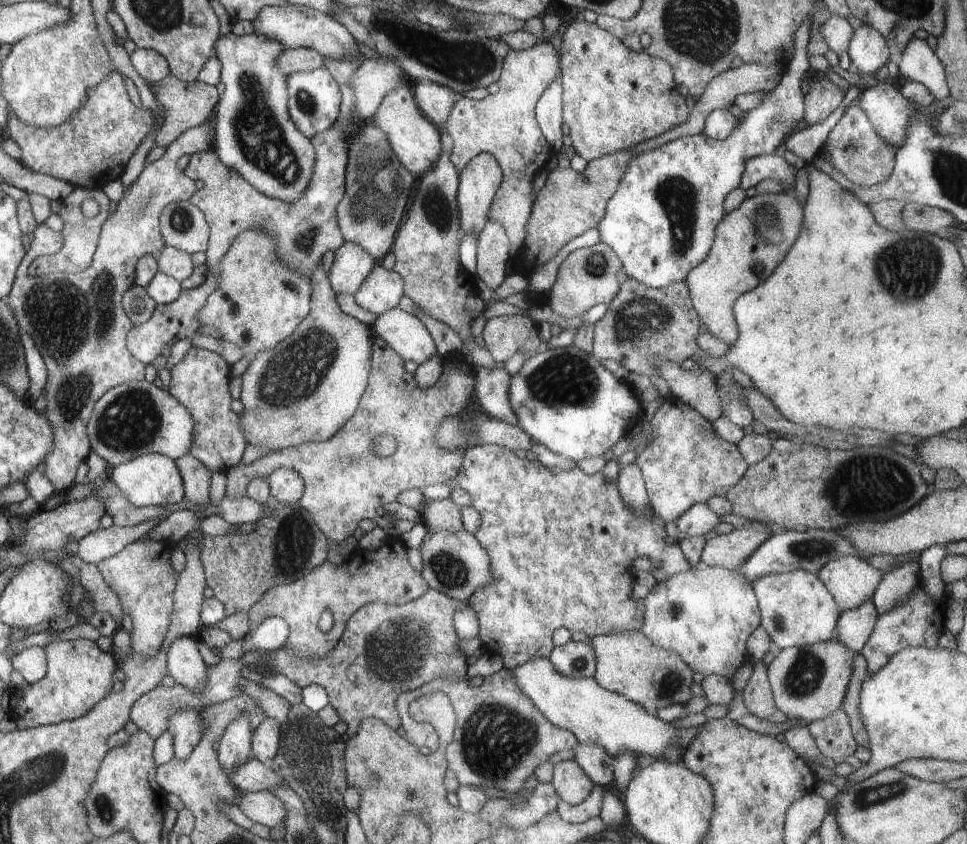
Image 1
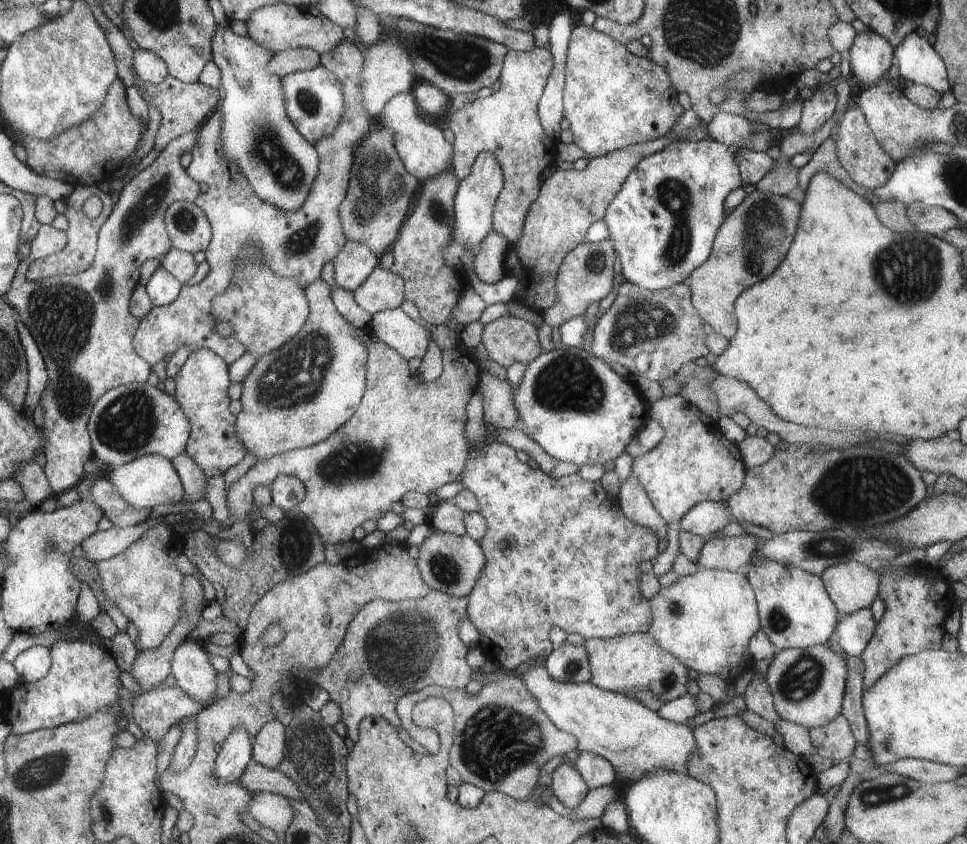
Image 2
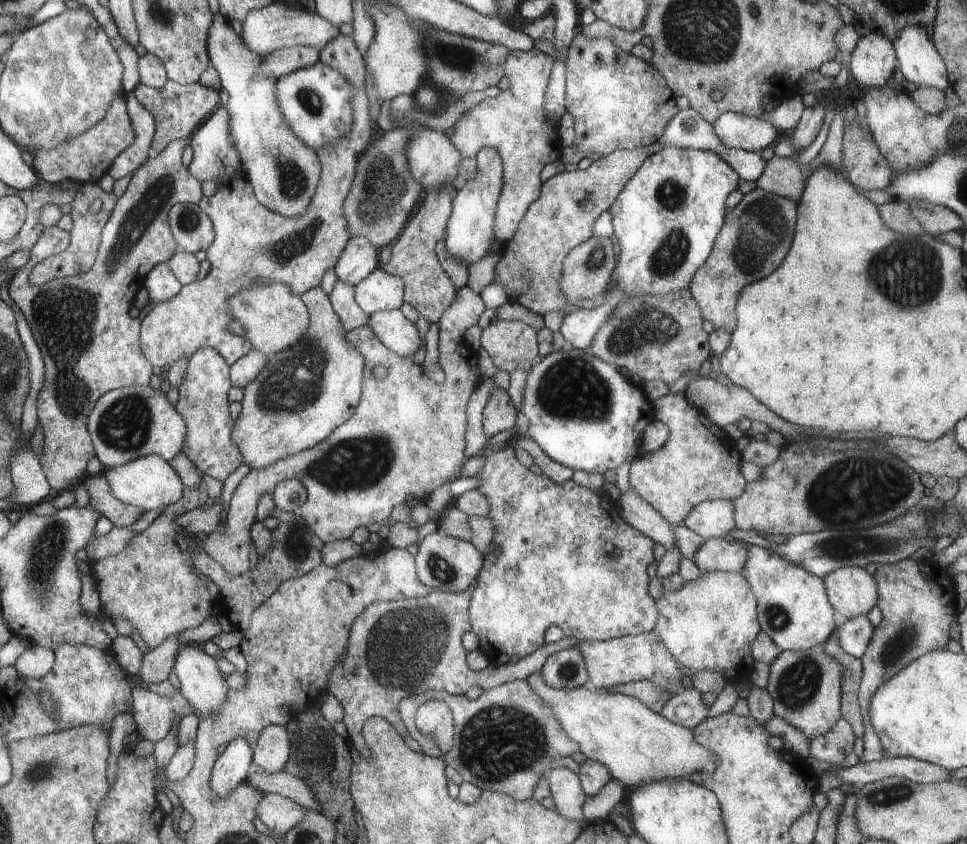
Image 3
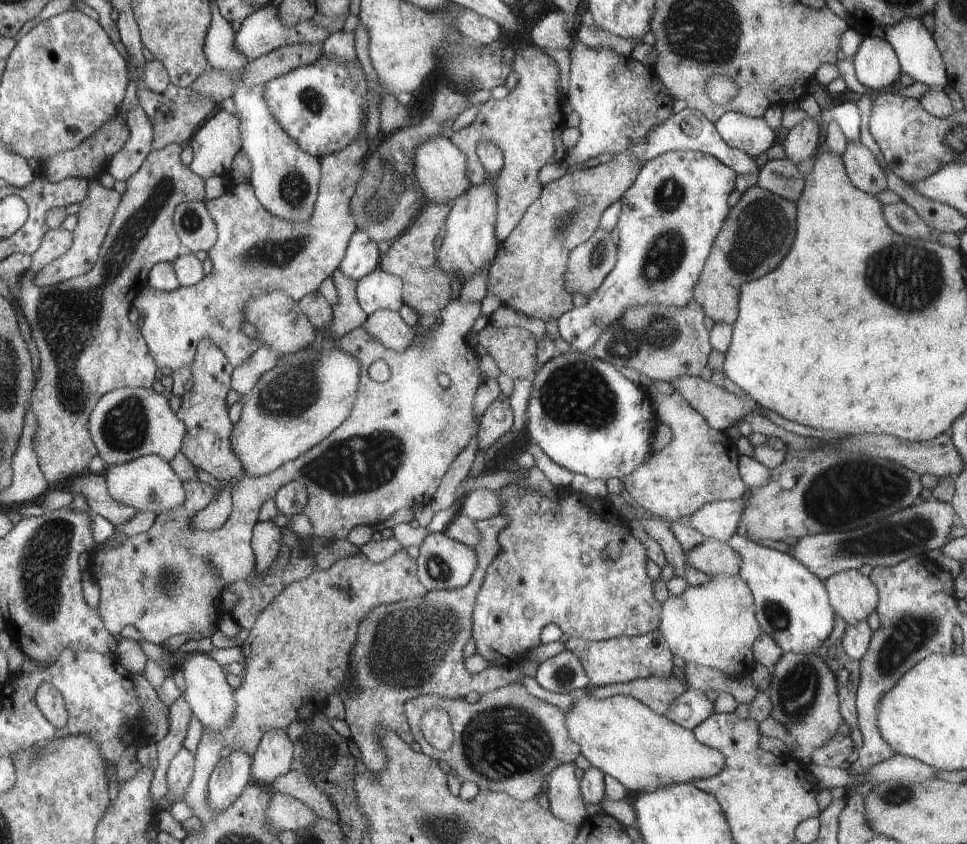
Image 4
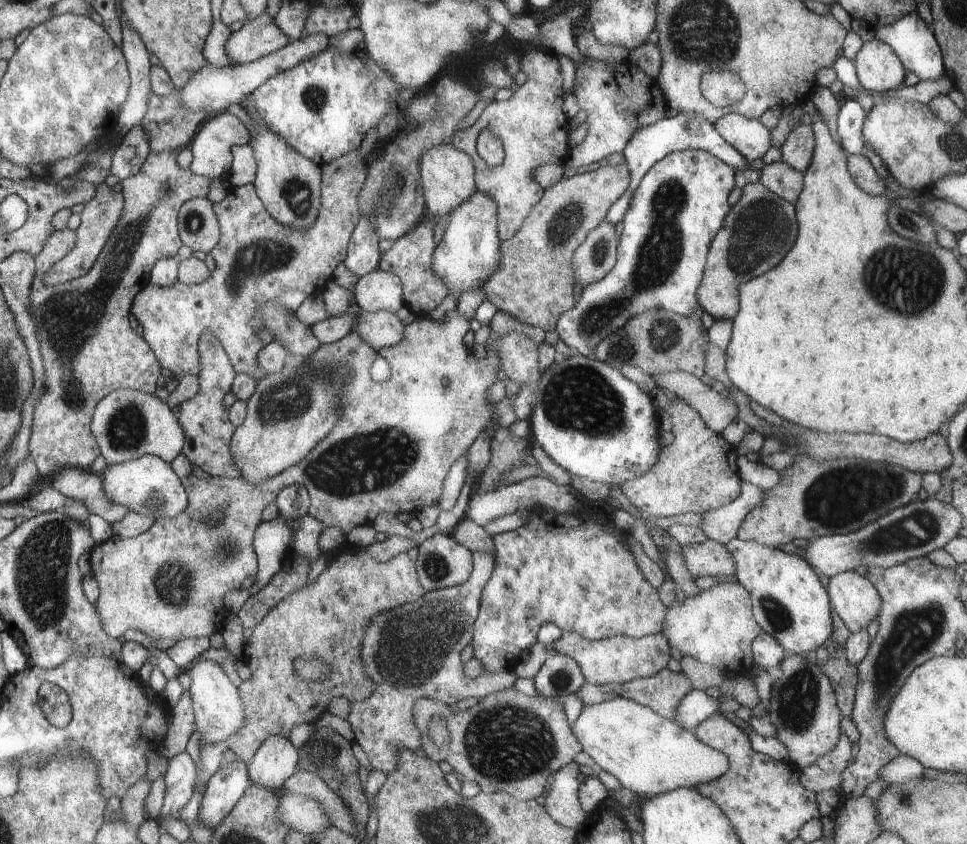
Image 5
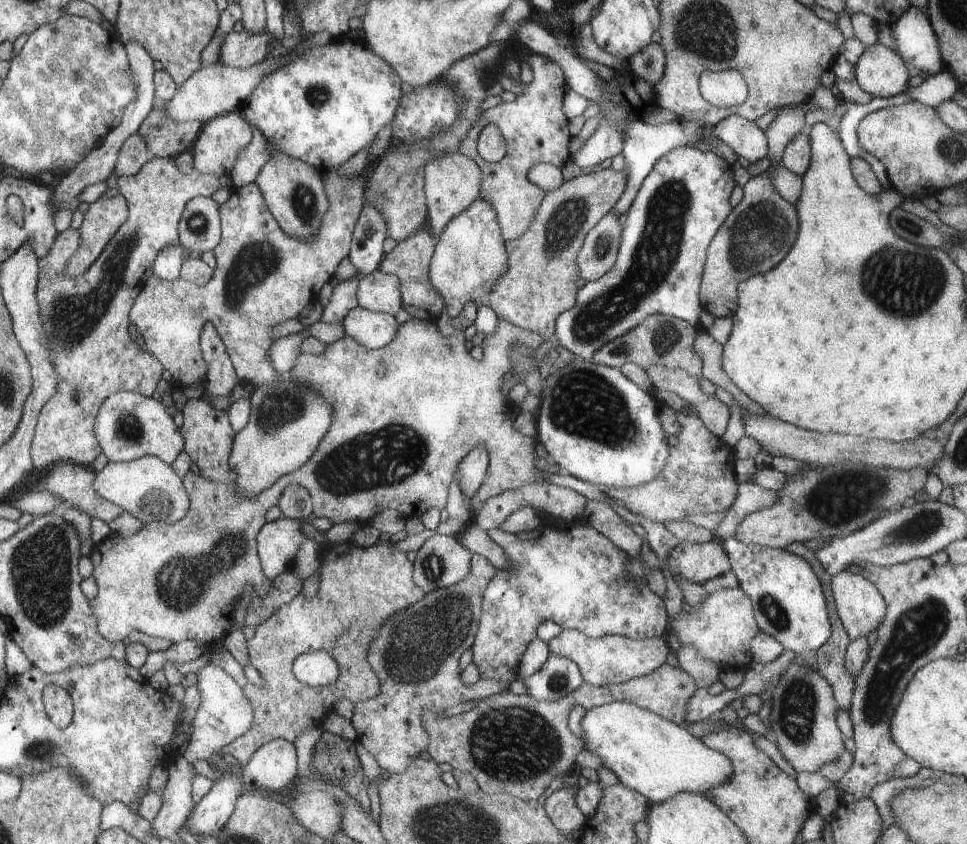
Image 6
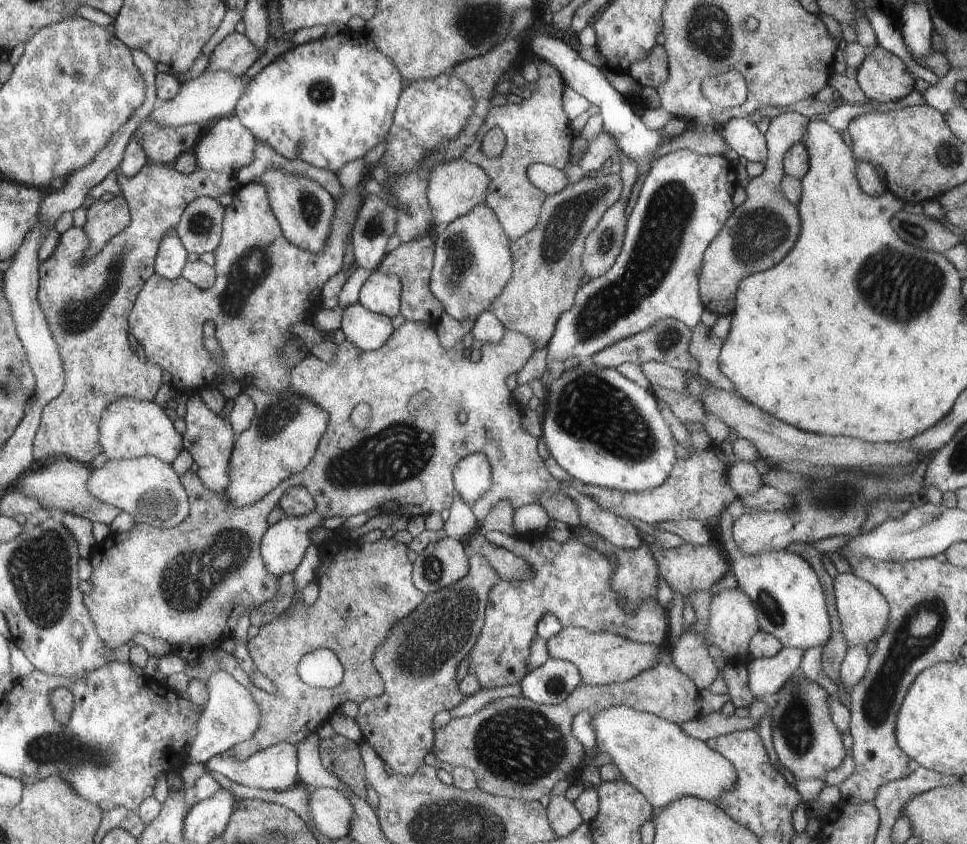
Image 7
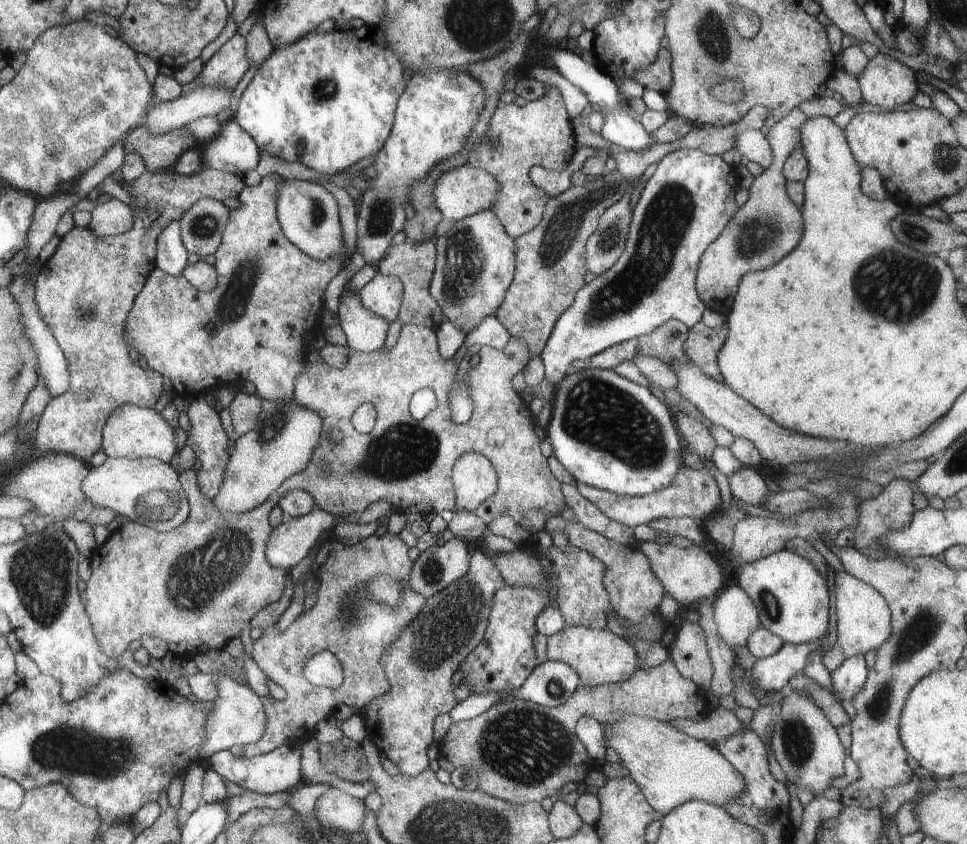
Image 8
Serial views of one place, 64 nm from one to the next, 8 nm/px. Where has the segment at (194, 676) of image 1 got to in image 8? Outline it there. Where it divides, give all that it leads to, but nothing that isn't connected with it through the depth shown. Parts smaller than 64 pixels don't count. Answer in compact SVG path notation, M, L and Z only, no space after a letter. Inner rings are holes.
M219 674L217 698L211 702L211 712L203 724L205 736L197 750L199 762L205 762L209 756L217 752L229 750L231 746L249 746L259 742L259 738L263 738L263 732L265 732L265 722L267 722L267 716L265 716L261 698L247 684L241 684L235 678L229 678L225 674Z

